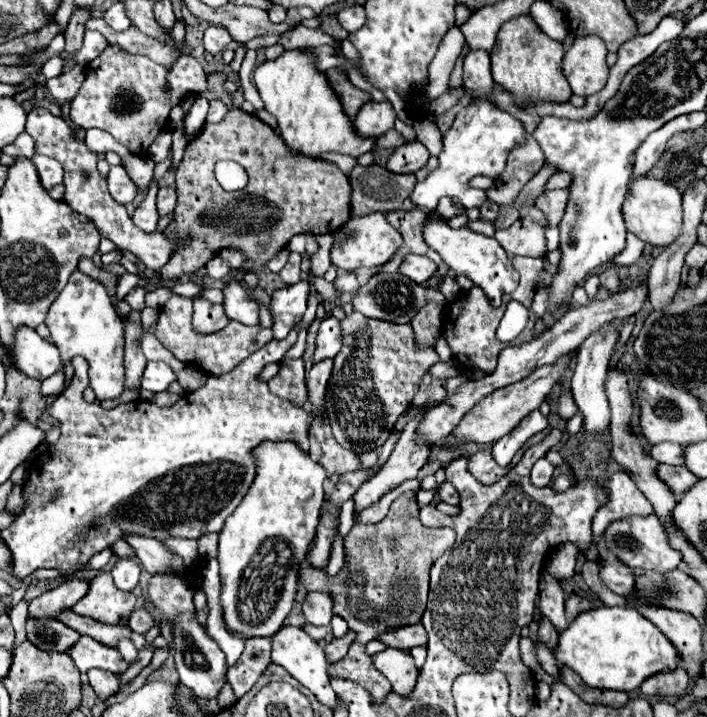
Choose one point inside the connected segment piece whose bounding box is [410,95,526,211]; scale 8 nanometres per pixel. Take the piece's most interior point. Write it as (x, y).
(478, 143)

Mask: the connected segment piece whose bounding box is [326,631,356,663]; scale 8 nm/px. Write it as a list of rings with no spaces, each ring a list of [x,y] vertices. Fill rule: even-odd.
[[[348,631],[344,637],[340,637],[340,639],[332,639],[328,645],[326,645],[326,659],[330,661],[330,663],[334,663],[334,661],[338,661],[340,657],[344,657],[346,655],[346,651],[348,651],[348,647],[350,647],[350,643],[356,639],[356,633],[354,631]]]

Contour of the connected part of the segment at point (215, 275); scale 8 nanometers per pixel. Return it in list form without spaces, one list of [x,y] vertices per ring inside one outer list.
[[[220,257],[210,259],[210,261],[204,265],[204,269],[206,269],[208,277],[212,277],[212,279],[224,279],[224,277],[228,275],[228,271],[230,271],[228,263],[226,263],[226,261],[222,261]]]

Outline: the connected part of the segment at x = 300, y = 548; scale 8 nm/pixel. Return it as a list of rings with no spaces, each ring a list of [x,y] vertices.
[[[264,441],[252,449],[252,459],[256,465],[254,483],[220,531],[220,599],[224,609],[224,623],[232,631],[238,631],[246,637],[270,637],[284,625],[284,619],[292,609],[298,587],[298,567],[304,561],[308,543],[312,543],[312,535],[316,535],[316,523],[324,503],[324,481],[328,475],[320,463],[312,461],[310,455],[292,441]]]

